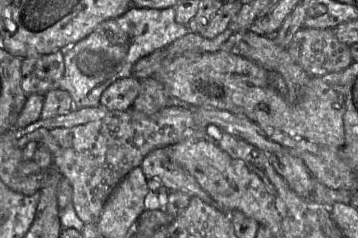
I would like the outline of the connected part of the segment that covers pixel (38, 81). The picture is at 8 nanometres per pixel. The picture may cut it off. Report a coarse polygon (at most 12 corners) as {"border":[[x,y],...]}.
{"border":[[64,50],[22,59],[28,95],[59,88]]}

